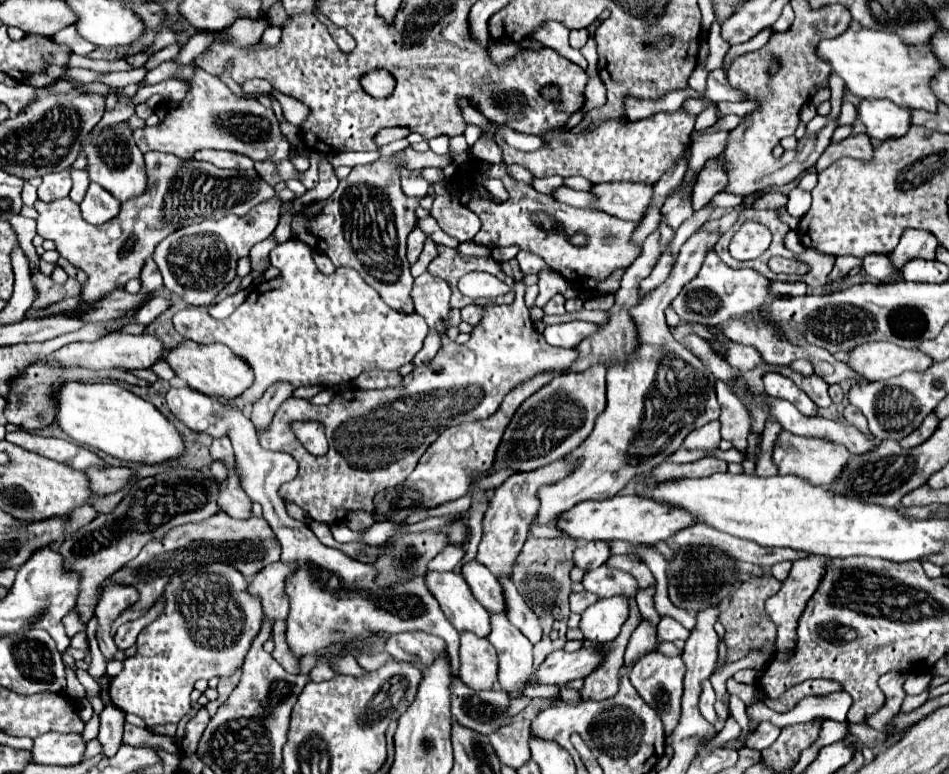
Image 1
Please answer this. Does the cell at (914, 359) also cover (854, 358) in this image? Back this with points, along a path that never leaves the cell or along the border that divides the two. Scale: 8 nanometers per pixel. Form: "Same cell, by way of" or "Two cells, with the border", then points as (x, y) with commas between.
Same cell, by way of (855, 357)

